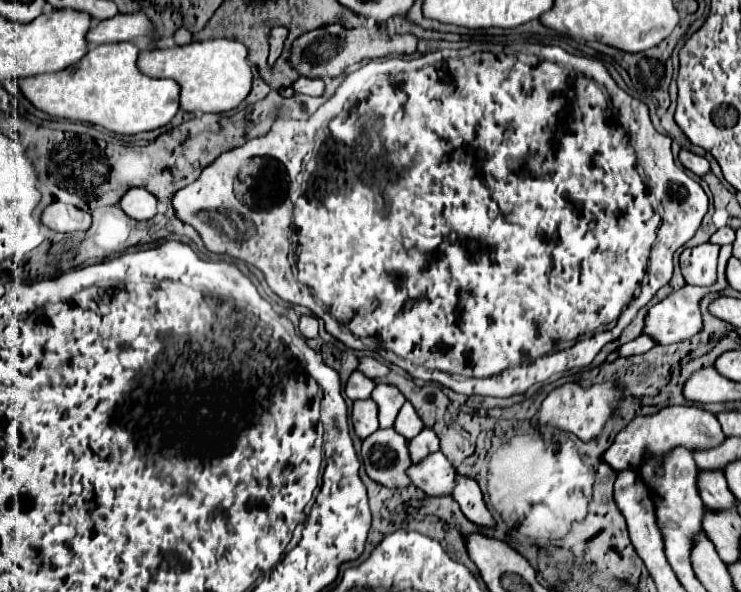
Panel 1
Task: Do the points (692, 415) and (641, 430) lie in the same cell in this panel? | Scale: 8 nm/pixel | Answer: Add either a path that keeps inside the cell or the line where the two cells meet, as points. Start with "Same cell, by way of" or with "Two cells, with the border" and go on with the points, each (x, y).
Same cell, by way of (643, 429)

